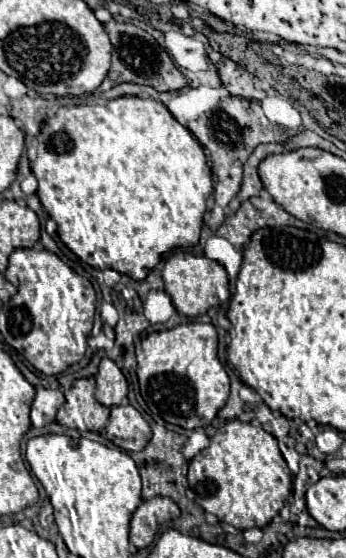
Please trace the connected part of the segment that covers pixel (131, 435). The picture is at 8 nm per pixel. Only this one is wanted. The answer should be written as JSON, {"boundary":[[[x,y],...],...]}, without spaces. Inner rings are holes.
{"boundary":[[[132,405],[114,407],[106,431],[108,439],[124,451],[140,451],[152,437],[150,425]]]}

